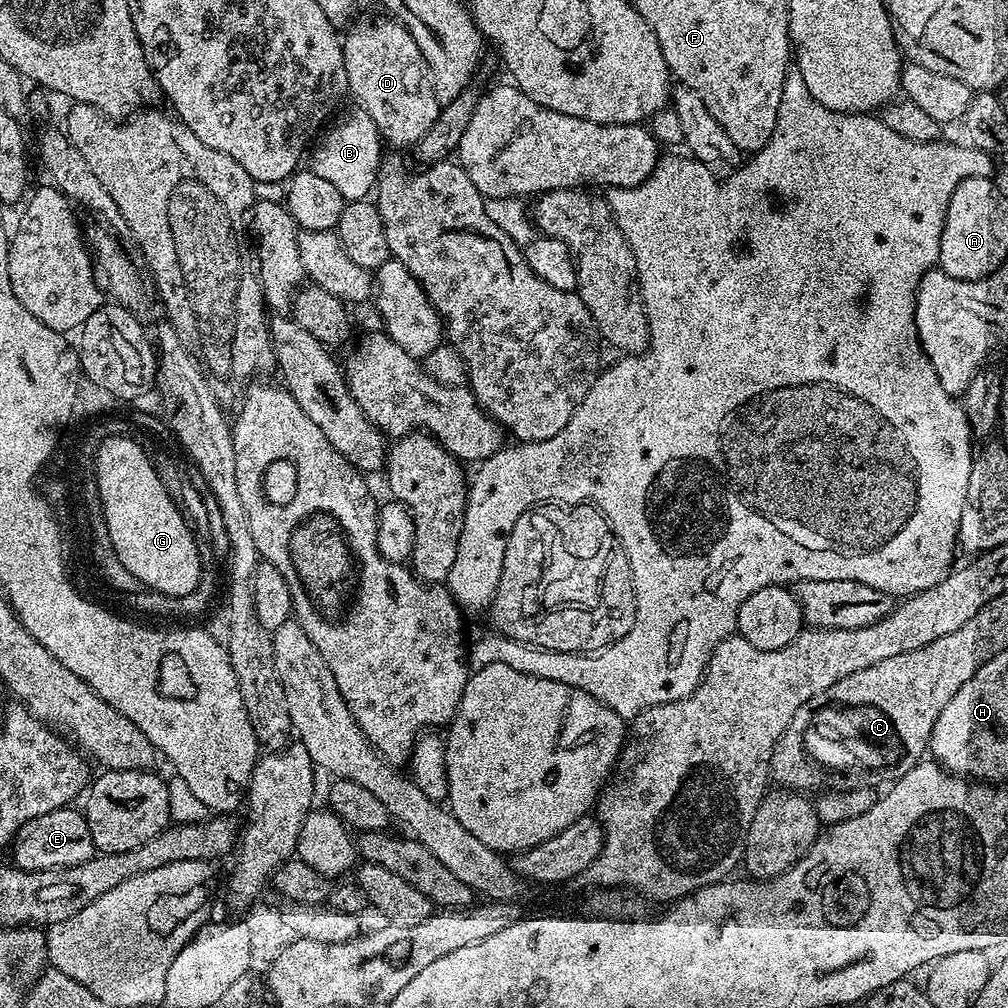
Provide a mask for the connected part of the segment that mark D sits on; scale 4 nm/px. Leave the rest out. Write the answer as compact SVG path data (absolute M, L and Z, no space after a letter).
M383 18L377 24L353 23L343 37L344 61L346 62L346 78L351 99L374 120L374 125L385 145L393 144L393 149L411 149L434 126L434 118L438 118L442 107L434 94L432 75L428 69L426 58L422 58L422 50L418 50L418 42L410 34L407 26L395 18Z

